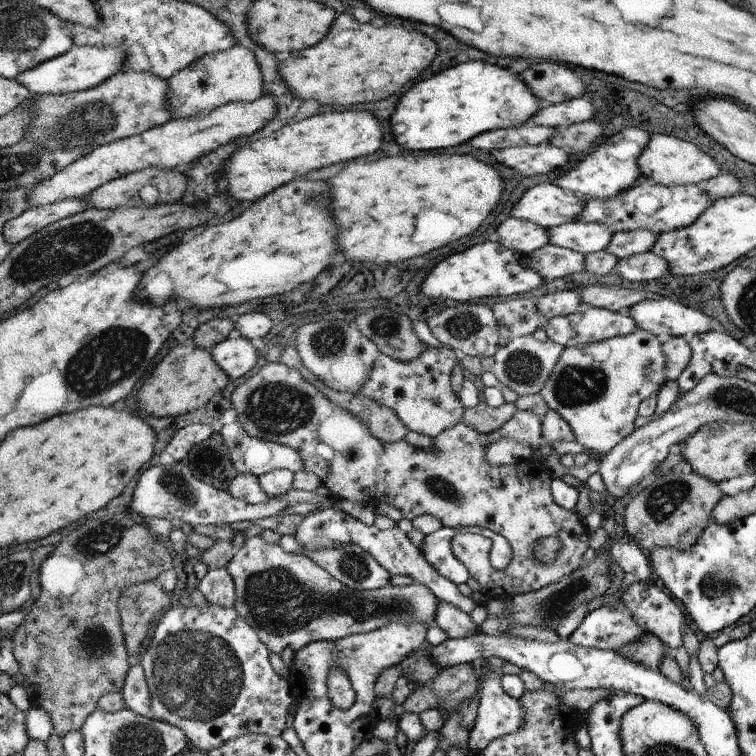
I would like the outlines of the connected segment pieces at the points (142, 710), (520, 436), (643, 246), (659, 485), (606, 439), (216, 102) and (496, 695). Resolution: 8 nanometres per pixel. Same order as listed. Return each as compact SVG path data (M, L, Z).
M142 665L128 669L121 693L126 708L145 717L151 716L151 696Z
M518 410L515 416L506 424L503 424L497 431L492 432L491 438L494 442L500 439L516 440L526 443L536 450L543 440L541 420L530 411Z
M649 230L620 231L612 235L605 251L618 260L650 251L658 235Z
M672 471L664 476L652 477L641 489L626 506L622 523L630 540L638 544L647 556L655 546L687 549L695 545L712 517L713 508L724 496L717 483L694 471L689 474L675 474Z
M634 329L630 334L616 335L599 343L587 342L575 347L563 347L540 394L548 407L568 422L576 442L590 449L594 454L590 458L602 460L621 440L634 431L634 420L638 415L639 403L652 396L654 392L660 391L666 382L664 376L666 357L662 352L661 344L655 334Z
M240 45L199 58L186 69L179 70L167 82L170 83L171 120L191 119L195 114L206 114L236 101L251 103L264 94L263 78L255 55Z
M486 659L472 664L477 676L478 708L475 725L469 731L467 746L470 750L478 752L488 746L495 738L519 731L523 721L523 710L517 699L513 699L504 692L501 678L504 675L499 668L490 665Z

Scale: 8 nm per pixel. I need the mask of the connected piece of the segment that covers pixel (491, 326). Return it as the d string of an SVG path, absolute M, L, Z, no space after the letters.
M454 303L434 316L428 317L423 330L429 337L438 340L442 346L450 347L458 354L464 353L481 359L492 358L500 348L498 346L500 333L496 326L496 317L493 310L484 304Z

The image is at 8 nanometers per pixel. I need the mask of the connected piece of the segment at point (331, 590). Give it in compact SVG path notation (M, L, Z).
M261 535L246 540L226 568L235 584L234 609L247 619L247 623L256 631L258 638L267 646L267 649L279 655L284 648L291 648L296 652L316 641L333 641L356 633L369 633L381 629L388 623L423 624L428 628L436 624L435 614L439 599L422 583L406 586L389 584L371 591L350 589L349 586L328 574L310 557L288 553L278 542L268 543Z

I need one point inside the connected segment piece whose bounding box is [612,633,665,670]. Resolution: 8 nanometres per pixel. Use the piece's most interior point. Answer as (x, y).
(649, 651)

